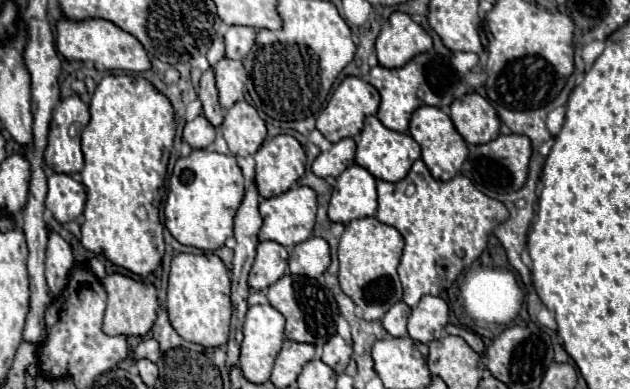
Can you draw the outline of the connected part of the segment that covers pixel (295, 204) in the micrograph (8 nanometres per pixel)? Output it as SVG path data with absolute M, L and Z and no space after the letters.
M294 186L280 196L272 196L272 198L262 200L260 214L264 218L264 224L258 234L260 240L274 240L286 248L296 246L312 236L314 218L316 218L316 194L308 186Z

